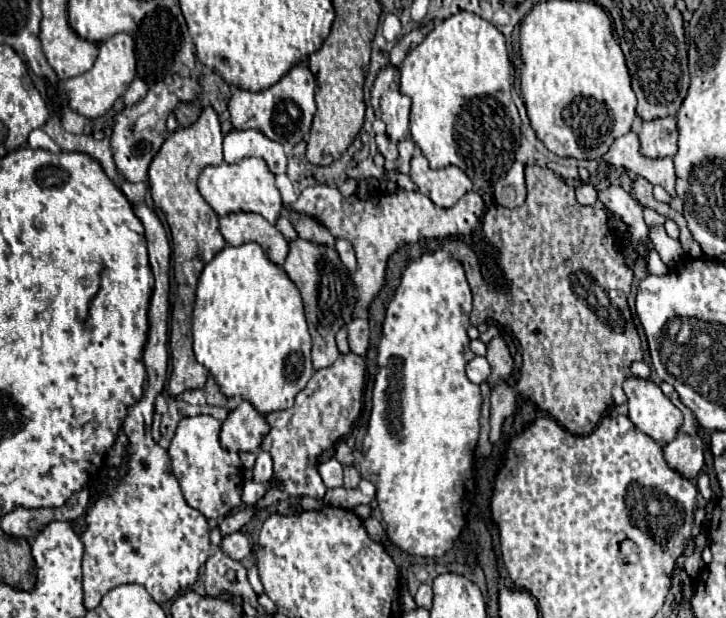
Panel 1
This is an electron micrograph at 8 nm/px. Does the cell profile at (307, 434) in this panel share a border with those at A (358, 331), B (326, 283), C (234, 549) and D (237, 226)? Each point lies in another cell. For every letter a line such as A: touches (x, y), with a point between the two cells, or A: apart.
A: touches (357, 354)
B: touches (328, 365)
C: touches (232, 532)
D: apart

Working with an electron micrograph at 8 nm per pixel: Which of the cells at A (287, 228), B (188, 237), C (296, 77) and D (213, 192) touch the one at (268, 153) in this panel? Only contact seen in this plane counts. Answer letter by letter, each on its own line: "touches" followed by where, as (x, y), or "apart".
A: apart
B: touches (222, 148)
C: touches (263, 134)
D: touches (251, 157)

